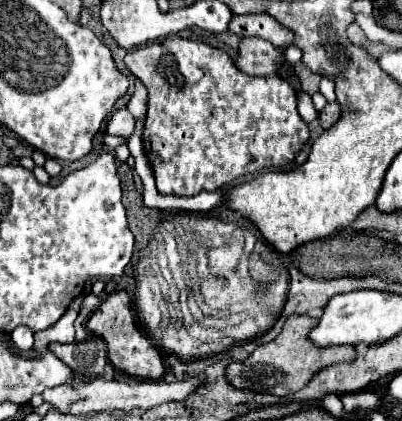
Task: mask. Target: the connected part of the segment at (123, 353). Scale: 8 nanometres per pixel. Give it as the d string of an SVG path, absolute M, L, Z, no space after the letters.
M117 291L111 293L101 305L99 309L91 315L91 319L87 321L87 329L93 331L95 335L99 335L105 343L107 343L107 353L109 353L109 361L115 369L133 375L133 377L141 377L141 379L161 379L165 373L165 365L161 361L159 351L141 335L141 331L137 331L135 327L135 317L133 317L133 305L131 299L127 295L127 291Z

